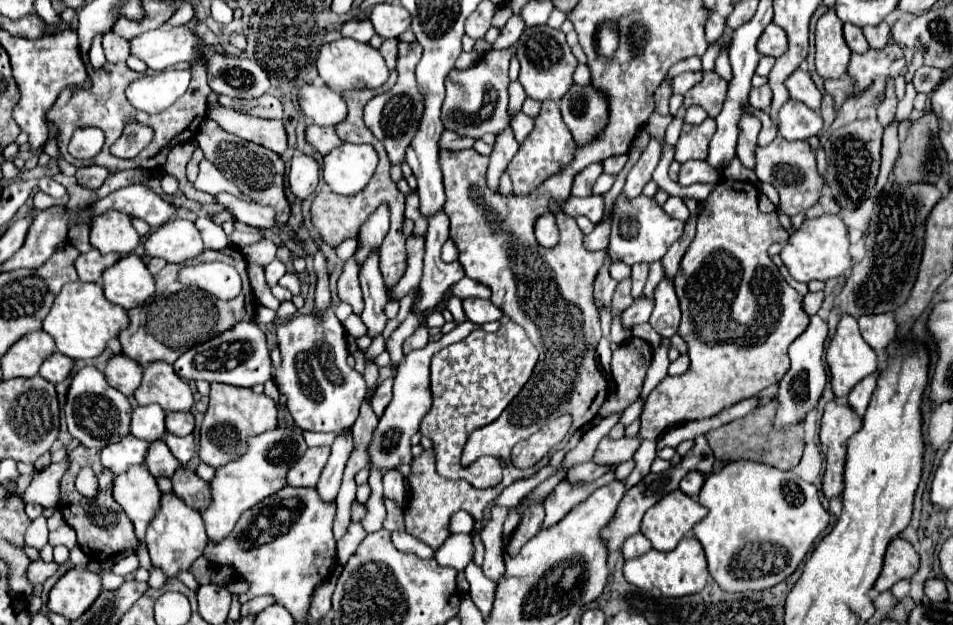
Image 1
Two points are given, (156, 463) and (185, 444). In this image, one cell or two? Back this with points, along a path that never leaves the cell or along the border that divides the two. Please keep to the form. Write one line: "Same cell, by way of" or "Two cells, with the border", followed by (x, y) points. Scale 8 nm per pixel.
Two cells, with the border (163, 439), (163, 441), (166, 443), (166, 446), (168, 446), (170, 452), (174, 455), (174, 458), (178, 460), (181, 466)

